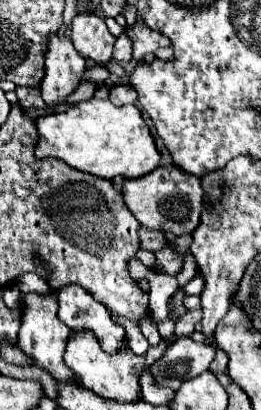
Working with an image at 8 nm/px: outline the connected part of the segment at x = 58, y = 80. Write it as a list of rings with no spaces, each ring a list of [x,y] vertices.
[[[51,35],[45,53],[45,77],[39,85],[47,107],[61,105],[81,83],[85,59],[75,51],[67,37]]]

